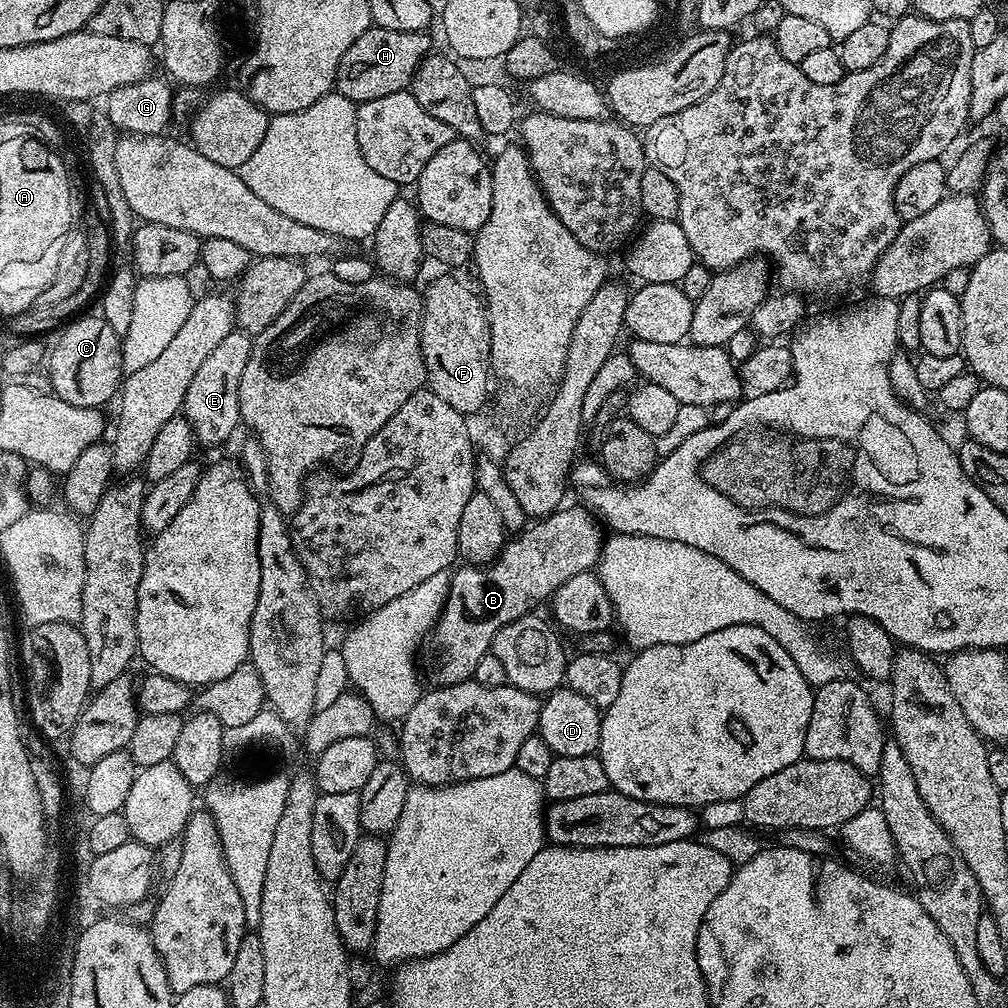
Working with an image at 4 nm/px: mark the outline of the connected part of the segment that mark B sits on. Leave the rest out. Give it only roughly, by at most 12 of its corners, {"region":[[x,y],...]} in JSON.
{"region":[[557,508],[491,564],[457,567],[426,641],[440,688],[471,680],[502,626],[529,615],[606,539]]}

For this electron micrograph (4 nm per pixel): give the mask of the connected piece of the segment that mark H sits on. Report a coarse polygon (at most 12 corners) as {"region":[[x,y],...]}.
{"region":[[375,26],[342,54],[335,91],[355,105],[405,91],[427,31]]}

